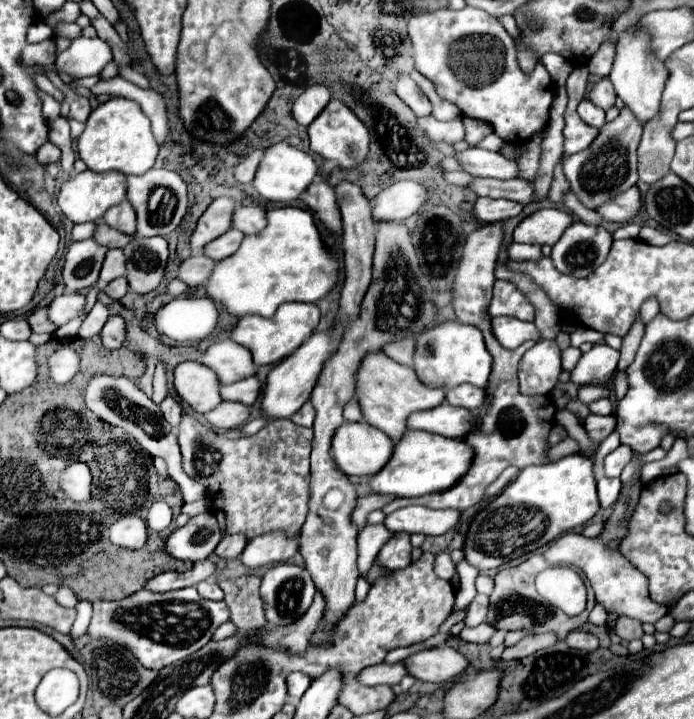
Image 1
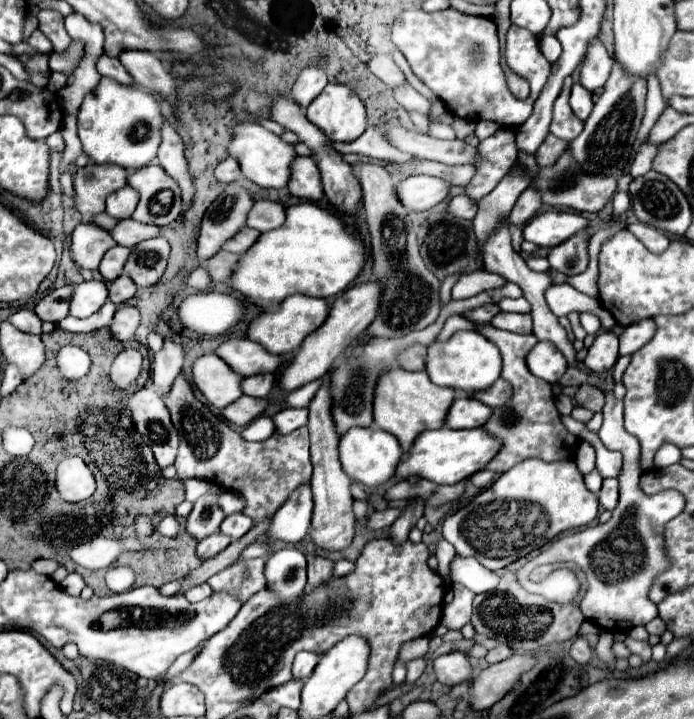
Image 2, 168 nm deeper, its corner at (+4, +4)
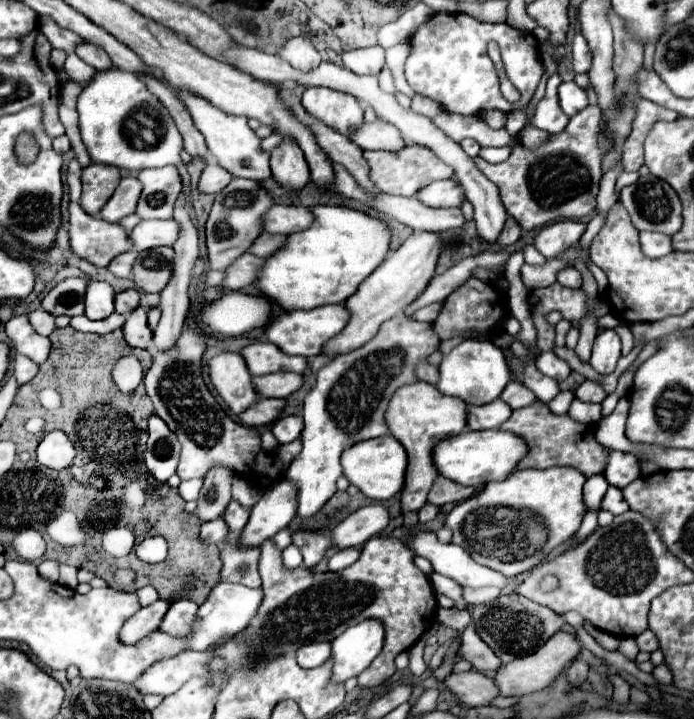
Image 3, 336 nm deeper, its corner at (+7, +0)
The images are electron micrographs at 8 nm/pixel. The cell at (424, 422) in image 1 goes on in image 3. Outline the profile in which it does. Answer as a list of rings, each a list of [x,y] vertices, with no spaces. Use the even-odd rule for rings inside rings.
[[[497,399],[491,401],[489,405],[469,405],[469,429],[493,429],[493,427],[501,427],[503,421],[507,421],[511,417],[511,409],[509,405],[505,405],[505,401]]]

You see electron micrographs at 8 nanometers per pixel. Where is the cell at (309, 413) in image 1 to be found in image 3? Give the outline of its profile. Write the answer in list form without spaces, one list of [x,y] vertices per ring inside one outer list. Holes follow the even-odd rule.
[[[301,415],[281,417],[281,419],[275,421],[275,425],[273,425],[271,431],[273,431],[273,435],[277,437],[277,441],[279,441],[281,445],[291,443],[291,441],[295,441],[295,439],[301,435],[301,431],[303,431],[303,417],[301,417]]]

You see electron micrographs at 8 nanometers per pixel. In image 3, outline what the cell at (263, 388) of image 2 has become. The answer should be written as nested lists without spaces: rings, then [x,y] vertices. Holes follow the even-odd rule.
[[[271,373],[263,377],[253,377],[255,389],[263,397],[289,397],[291,393],[299,391],[305,383],[305,377],[299,373]]]

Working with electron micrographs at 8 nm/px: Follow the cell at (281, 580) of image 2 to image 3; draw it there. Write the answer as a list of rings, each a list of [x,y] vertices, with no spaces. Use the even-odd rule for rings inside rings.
[[[289,545],[285,551],[283,551],[283,563],[287,569],[293,569],[293,567],[299,567],[303,563],[303,557],[301,557],[301,551],[297,549],[297,545]]]

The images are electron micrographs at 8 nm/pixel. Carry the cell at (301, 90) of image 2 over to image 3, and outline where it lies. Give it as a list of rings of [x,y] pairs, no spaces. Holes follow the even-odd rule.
[[[305,35],[287,39],[277,49],[275,55],[281,57],[281,59],[285,59],[285,61],[289,61],[299,71],[311,71],[311,69],[315,69],[321,63],[321,55],[317,53],[317,49],[313,47],[313,43]]]

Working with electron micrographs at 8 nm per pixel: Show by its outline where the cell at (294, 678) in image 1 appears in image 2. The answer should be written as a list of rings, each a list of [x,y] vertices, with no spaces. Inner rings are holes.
[[[302,651],[296,655],[294,659],[294,667],[292,667],[292,675],[296,679],[308,679],[310,673],[314,671],[316,663],[318,663],[318,653],[310,653],[310,651]]]

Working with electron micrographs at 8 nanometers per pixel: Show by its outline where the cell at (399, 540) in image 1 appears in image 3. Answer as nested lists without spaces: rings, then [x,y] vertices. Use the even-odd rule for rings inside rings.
[[[417,381],[413,385],[405,385],[397,389],[387,409],[387,425],[389,425],[389,433],[405,447],[409,455],[407,481],[405,481],[405,489],[401,491],[403,511],[419,511],[427,501],[427,493],[431,485],[439,477],[431,451],[439,441],[467,431],[467,405],[457,397],[443,395],[435,385]]]

